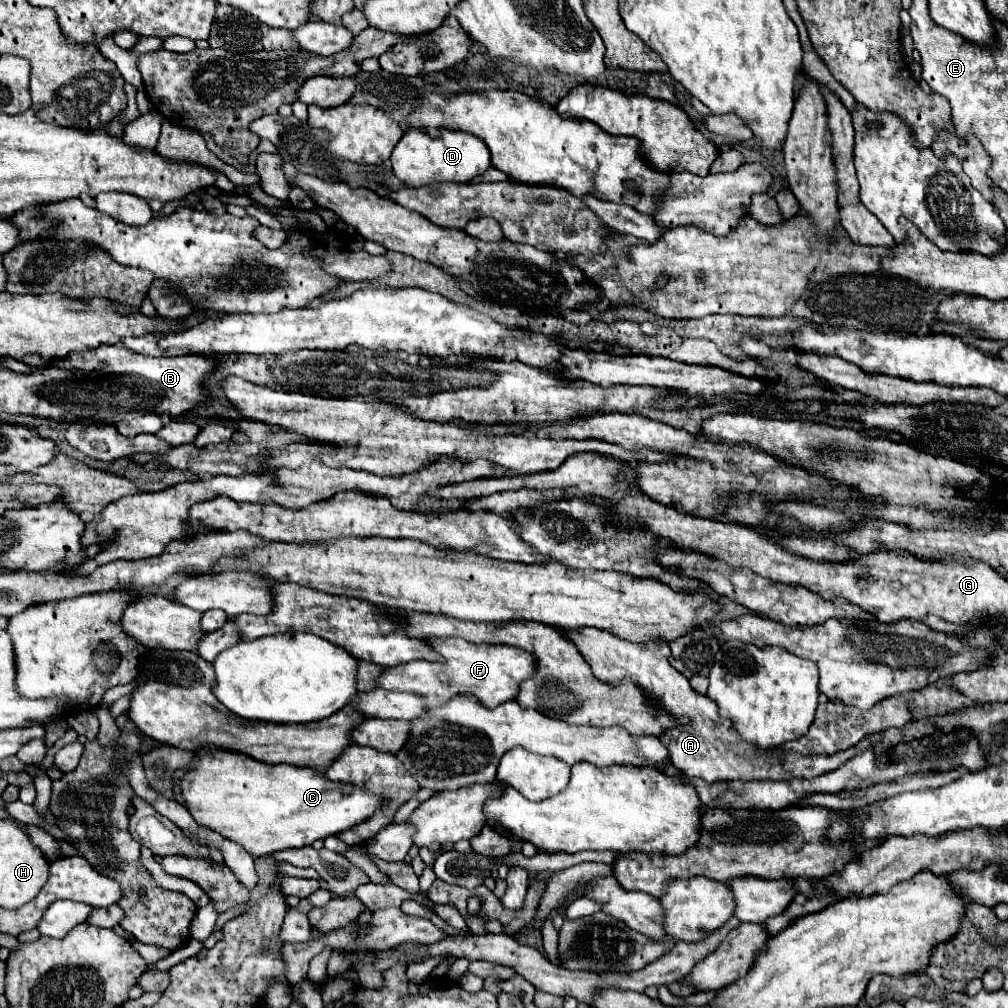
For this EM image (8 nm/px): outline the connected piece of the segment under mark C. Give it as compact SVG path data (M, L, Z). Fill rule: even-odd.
M209 747L209 751L197 751L197 763L193 763L189 771L183 771L181 779L175 779L175 801L185 805L199 825L233 839L255 857L289 847L307 847L317 839L327 839L341 831L353 829L357 823L363 823L387 803L383 797L359 789L357 785L329 781L321 771L315 769L267 765L235 751L217 751L217 747Z

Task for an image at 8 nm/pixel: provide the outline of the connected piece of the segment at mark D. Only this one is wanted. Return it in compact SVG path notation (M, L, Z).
M445 129L441 137L433 139L425 131L407 131L401 141L395 145L391 153L393 173L399 181L407 183L409 187L421 187L429 183L469 183L473 177L481 175L491 167L491 155L485 143L479 137L465 133L465 131L449 131Z

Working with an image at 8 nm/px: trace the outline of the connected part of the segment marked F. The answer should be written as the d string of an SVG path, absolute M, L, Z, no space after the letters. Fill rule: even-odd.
M429 639L429 647L439 651L445 661L429 663L429 661L411 661L401 667L385 669L377 677L377 687L389 691L407 691L425 699L425 705L439 707L445 699L457 693L473 693L485 707L497 707L505 701L517 697L517 687L521 679L533 675L533 657L519 647L509 645L473 645L463 639Z

